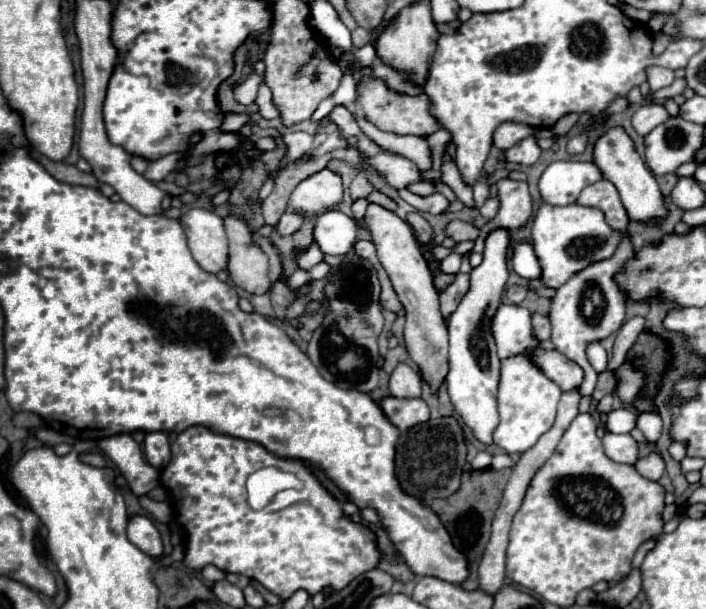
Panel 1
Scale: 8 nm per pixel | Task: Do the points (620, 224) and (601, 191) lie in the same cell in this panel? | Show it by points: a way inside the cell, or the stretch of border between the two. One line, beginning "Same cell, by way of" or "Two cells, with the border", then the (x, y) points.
Same cell, by way of (622, 222), (613, 198)

